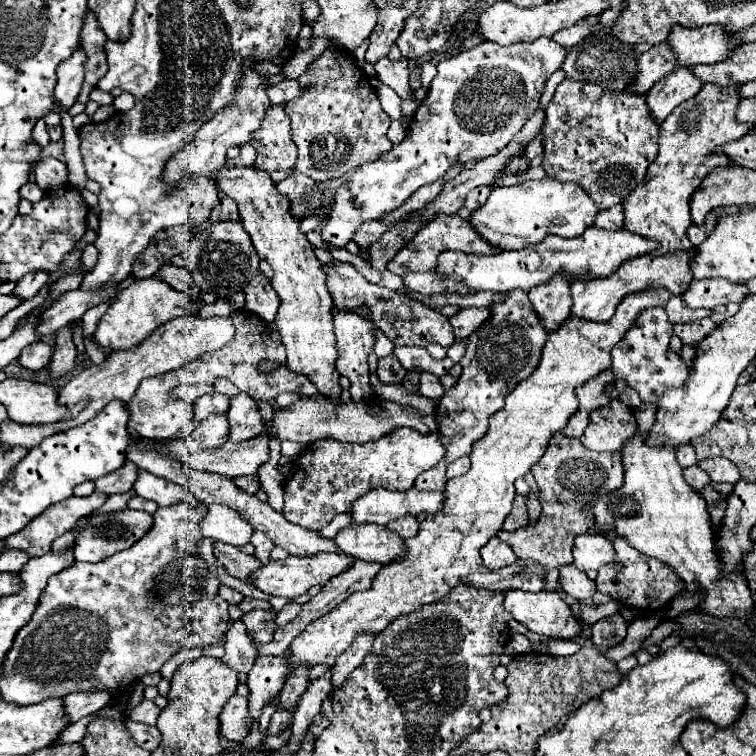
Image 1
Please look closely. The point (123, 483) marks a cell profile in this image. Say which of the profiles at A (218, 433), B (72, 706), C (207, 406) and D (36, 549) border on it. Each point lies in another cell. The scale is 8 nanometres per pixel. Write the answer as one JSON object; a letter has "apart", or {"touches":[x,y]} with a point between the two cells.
{"A":"apart","B":"apart","C":"apart","D":{"touches":[102,491]}}

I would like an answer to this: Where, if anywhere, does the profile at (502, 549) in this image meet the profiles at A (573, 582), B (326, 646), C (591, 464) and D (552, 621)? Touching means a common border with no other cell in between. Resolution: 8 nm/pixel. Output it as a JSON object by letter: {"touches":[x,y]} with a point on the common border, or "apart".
{"A":"apart","B":{"touches":[487,567]},"C":{"touches":[508,545]},"D":"apart"}

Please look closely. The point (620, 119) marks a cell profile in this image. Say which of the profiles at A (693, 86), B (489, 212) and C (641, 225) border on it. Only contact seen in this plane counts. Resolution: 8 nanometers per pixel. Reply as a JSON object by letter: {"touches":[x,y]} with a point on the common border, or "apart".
{"A":{"touches":[648,112]},"B":{"touches":[580,187]},"C":{"touches":[647,167]}}

